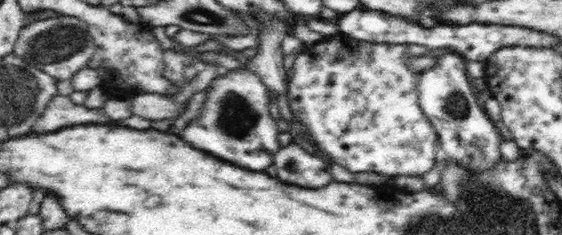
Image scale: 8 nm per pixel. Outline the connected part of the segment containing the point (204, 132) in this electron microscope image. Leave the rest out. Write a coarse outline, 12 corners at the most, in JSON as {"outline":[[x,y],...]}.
{"outline":[[220,69],[181,137],[251,171],[279,130],[252,71]]}

